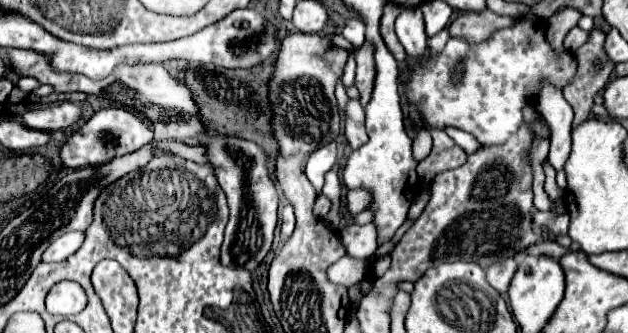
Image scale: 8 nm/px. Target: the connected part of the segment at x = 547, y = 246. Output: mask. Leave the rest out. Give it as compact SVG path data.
M545 239L541 245L533 245L527 249L529 253L549 253L549 255L565 255L569 253L571 249L565 249L561 247L557 241L551 241L551 239Z

